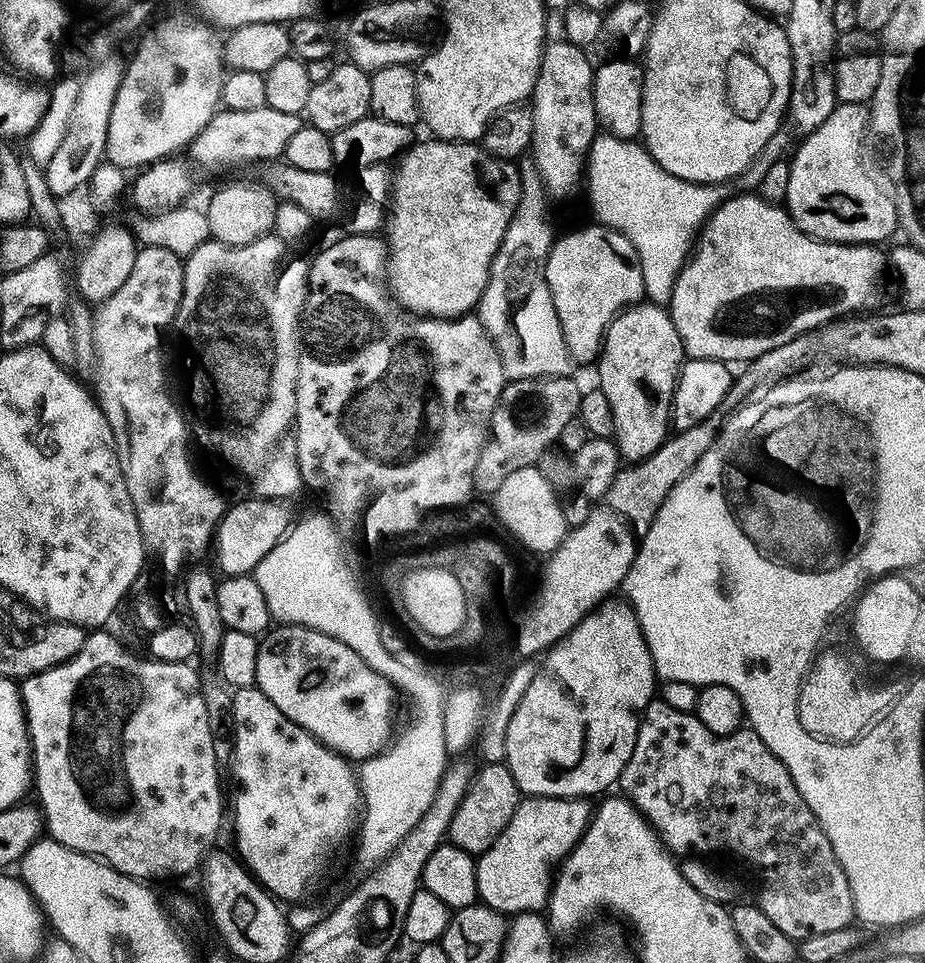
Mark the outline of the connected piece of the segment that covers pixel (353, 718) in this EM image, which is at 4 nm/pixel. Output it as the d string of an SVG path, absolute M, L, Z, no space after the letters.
M280 624L263 635L256 654L255 687L318 743L352 762L370 759L389 743L397 689L352 648L314 629Z

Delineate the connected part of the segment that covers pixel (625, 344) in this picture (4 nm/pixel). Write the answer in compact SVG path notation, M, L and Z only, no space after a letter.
M641 302L613 316L611 324L604 333L604 343L598 357L598 365L600 364L598 390L606 394L606 402L610 402L610 414L614 414L612 436L625 461L644 460L650 454L654 454L654 450L661 448L668 439L672 424L672 395L676 393L676 383L685 359L684 340L678 334L672 321L672 313L667 307Z

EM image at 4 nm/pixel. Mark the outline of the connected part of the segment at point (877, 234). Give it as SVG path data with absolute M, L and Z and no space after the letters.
M837 103L834 114L830 114L830 118L826 118L826 122L822 122L822 126L818 126L818 130L807 133L803 137L804 140L800 144L800 149L796 152L796 157L791 157L790 160L790 186L788 187L788 198L786 207L788 214L791 216L800 229L808 236L813 236L816 240L829 240L832 244L875 244L877 246L883 245L883 240L888 240L892 235L897 235L898 221L896 219L896 203L893 202L887 195L884 189L880 189L881 181L871 176L870 173L864 169L864 160L860 157L860 143L865 143L868 136L868 113L869 109L862 104L842 104Z

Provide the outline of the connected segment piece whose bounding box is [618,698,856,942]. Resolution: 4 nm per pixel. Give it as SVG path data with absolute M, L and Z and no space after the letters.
M653 698L648 701L638 717L636 735L632 740L632 750L628 754L628 760L624 763L623 770L620 772L618 788L629 803L652 825L653 831L660 837L660 841L669 852L673 854L679 854L679 852L688 852L684 854L729 852L730 855L745 860L752 867L753 874L760 879L760 893L754 897L755 903L762 910L762 914L766 914L766 918L770 918L770 922L774 922L774 926L778 926L778 930L782 930L782 934L786 934L792 941L799 942L810 938L812 935L827 934L832 930L842 930L849 927L856 920L850 882L846 878L842 866L836 861L836 855L826 838L826 834L820 829L815 814L806 806L802 794L798 794L786 766L782 766L780 759L771 752L766 746L766 742L762 742L762 738L758 738L758 734L752 731L751 728L742 726L737 732L731 732L725 736L710 734L710 730L706 730L706 726L702 726L700 719L693 713L674 709L674 707L668 706L664 700Z

